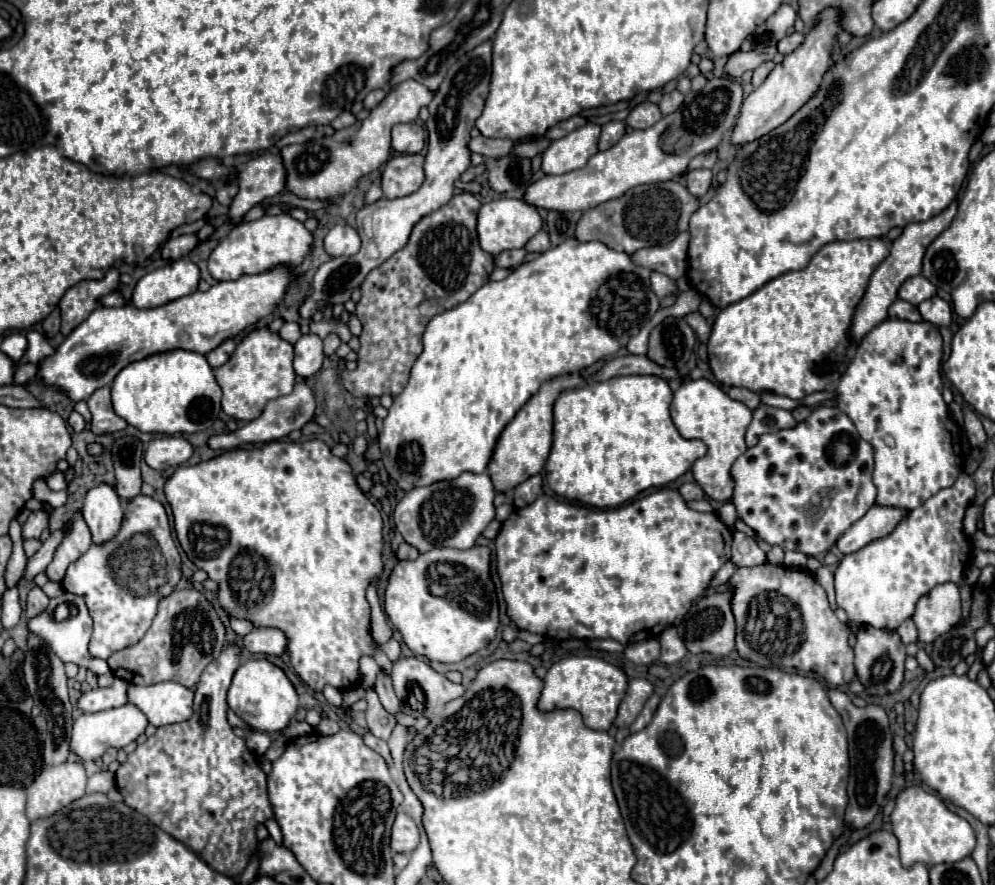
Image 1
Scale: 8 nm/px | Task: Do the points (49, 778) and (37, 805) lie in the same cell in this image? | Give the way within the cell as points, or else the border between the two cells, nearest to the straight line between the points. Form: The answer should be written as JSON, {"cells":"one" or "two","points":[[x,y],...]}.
{"cells":"one","points":[[41,793]]}

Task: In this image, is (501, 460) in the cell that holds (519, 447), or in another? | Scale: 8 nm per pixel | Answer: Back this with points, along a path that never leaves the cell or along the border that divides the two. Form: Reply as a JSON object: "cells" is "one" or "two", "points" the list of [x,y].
{"cells":"one","points":[[511,454]]}

